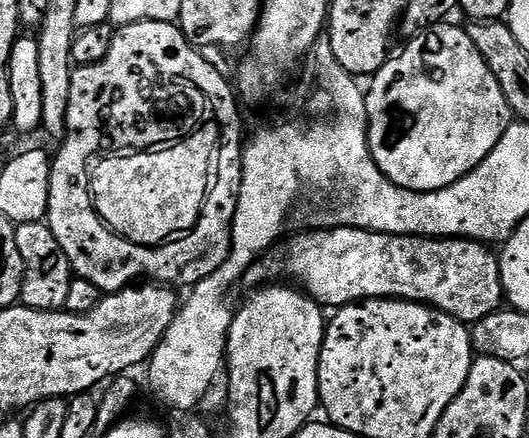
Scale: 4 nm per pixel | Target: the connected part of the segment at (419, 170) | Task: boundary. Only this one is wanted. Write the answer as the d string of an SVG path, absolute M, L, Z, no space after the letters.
M449 24L431 25L428 29L416 34L410 40L413 42L398 57L397 54L390 56L385 66L373 74L368 82L368 85L370 84L369 89L367 85L367 92L365 93L365 124L367 126L369 154L373 156L373 162L379 167L379 171L383 171L383 175L387 175L387 179L391 179L391 183L420 193L446 189L448 185L463 179L475 167L479 167L479 163L483 163L483 159L487 159L487 155L491 155L495 143L499 143L499 139L503 139L503 135L511 123L511 112L507 99L504 98L503 89L499 87L499 81L492 74L490 67L484 61L483 55L479 53L479 48L475 47L475 43L468 37L466 30L461 25L459 27Z

